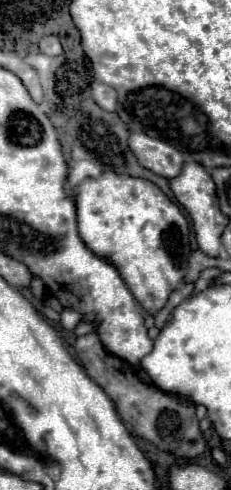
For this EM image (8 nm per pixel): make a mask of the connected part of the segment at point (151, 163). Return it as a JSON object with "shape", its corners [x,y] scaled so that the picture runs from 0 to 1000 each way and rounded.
{"shape":[[[571,271],[554,292],[615,341],[719,365],[753,365],[779,357],[805,320],[736,292],[701,284],[658,284],[632,271]]]}

